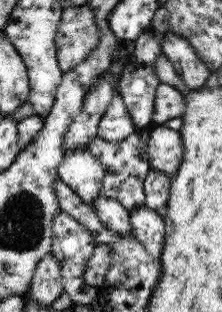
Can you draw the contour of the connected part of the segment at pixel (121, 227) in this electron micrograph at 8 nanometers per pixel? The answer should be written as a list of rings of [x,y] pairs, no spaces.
[[[100,194],[91,205],[104,226],[116,236],[133,236],[130,213],[117,200]]]

